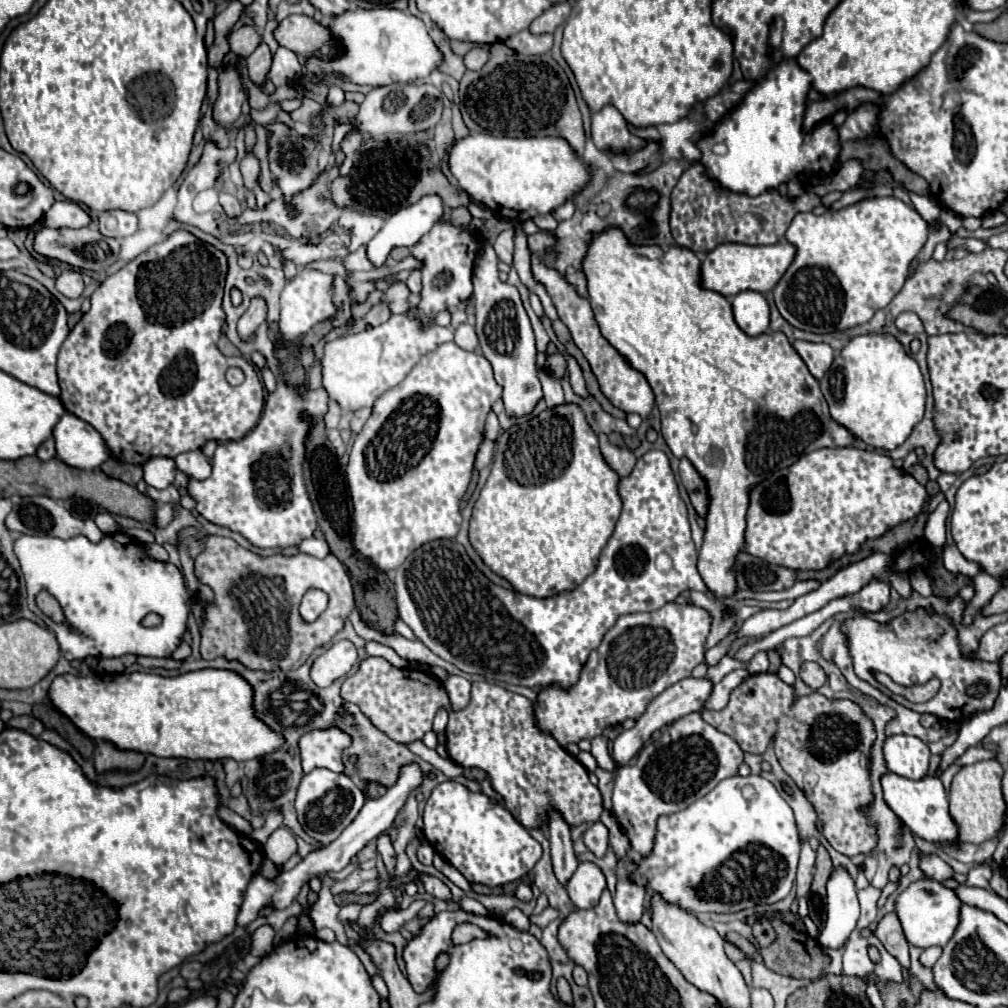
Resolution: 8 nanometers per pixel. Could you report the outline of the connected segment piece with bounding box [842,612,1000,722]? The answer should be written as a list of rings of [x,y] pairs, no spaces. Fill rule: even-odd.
[[[906,612],[888,624],[878,624],[876,620],[858,614],[842,622],[842,632],[848,640],[848,650],[854,662],[856,676],[870,682],[872,686],[876,686],[886,696],[890,696],[892,700],[896,700],[898,704],[906,708],[912,708],[920,714],[928,712],[942,720],[960,722],[960,720],[970,718],[974,712],[990,710],[994,706],[994,700],[1000,690],[1000,666],[996,662],[990,664],[990,662],[966,660],[964,654],[960,652],[954,628],[948,622],[944,626],[932,626],[932,616],[916,616],[916,614]],[[870,670],[884,672],[896,684],[902,684],[902,686],[924,684],[930,678],[940,678],[940,690],[932,700],[924,704],[912,704],[902,696],[894,696],[886,686],[878,684],[874,676],[870,674]],[[974,684],[984,684],[986,692],[982,696],[970,696],[966,690]]]

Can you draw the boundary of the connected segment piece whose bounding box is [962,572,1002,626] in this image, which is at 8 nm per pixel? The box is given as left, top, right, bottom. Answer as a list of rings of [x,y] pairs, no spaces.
[[[980,572],[980,574],[974,578],[972,586],[974,586],[974,590],[976,590],[976,594],[974,594],[974,598],[972,598],[972,600],[966,604],[966,608],[964,608],[964,614],[962,614],[962,624],[964,624],[964,626],[970,626],[970,624],[974,622],[974,616],[978,614],[978,610],[980,610],[984,604],[988,604],[990,598],[1002,588],[1002,582],[996,580],[996,578],[992,578],[992,576],[988,576],[988,574],[984,574],[984,572]]]

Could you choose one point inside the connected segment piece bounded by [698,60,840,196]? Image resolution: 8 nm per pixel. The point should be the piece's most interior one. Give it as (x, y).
(764, 138)

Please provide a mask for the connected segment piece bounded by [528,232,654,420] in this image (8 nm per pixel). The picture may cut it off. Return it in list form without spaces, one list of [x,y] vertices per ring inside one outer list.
[[[536,232],[536,234],[528,236],[528,248],[532,250],[532,272],[534,272],[534,278],[546,286],[546,290],[548,290],[548,294],[550,294],[556,310],[558,310],[558,318],[568,326],[568,330],[572,334],[572,342],[582,350],[584,358],[588,360],[588,364],[592,368],[592,374],[596,376],[602,394],[616,408],[620,408],[624,412],[636,412],[636,414],[640,414],[646,420],[650,416],[652,408],[654,408],[654,394],[652,394],[646,378],[640,372],[636,372],[634,368],[630,368],[628,362],[602,338],[602,334],[598,330],[598,324],[594,320],[590,302],[580,298],[580,296],[576,296],[574,288],[570,284],[566,284],[566,280],[556,270],[550,270],[550,268],[546,268],[540,262],[540,258],[544,254],[544,248],[552,248],[552,246],[554,246],[554,238],[548,232]]]

